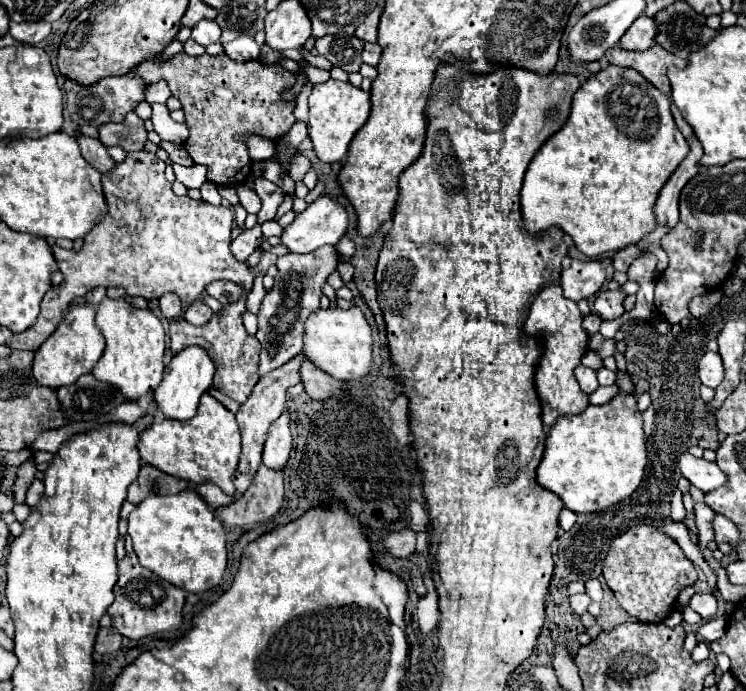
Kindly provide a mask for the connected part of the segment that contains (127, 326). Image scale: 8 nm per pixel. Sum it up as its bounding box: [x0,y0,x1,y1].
[91,298,165,402]

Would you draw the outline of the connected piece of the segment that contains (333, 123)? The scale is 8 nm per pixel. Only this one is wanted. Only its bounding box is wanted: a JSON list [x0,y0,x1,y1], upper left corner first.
[307,78,369,162]

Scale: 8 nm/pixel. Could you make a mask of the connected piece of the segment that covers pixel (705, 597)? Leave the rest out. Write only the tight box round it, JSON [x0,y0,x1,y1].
[689,594,717,620]

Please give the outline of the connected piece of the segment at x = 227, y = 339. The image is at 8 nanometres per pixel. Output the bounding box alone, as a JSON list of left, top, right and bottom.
[169,298,261,402]

